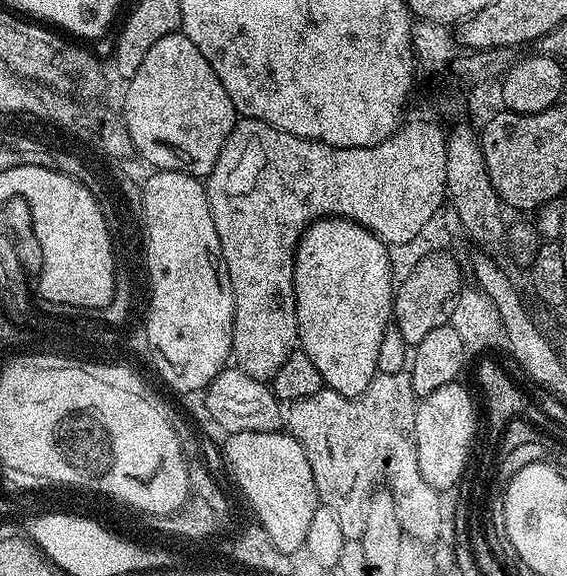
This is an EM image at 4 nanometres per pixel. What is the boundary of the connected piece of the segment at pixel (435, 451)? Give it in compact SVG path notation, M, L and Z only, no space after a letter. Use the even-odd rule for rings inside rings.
M454 383L439 387L439 391L431 391L431 395L418 400L413 438L417 444L419 471L431 487L449 485L461 470L473 431L473 412L469 403L472 395L461 383Z

